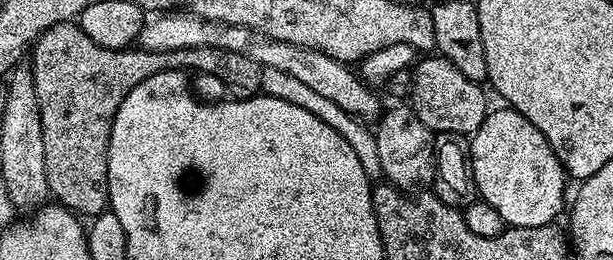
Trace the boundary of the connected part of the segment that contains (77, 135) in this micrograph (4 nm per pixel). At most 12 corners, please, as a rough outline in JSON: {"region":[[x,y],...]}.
{"region":[[74,21],[34,42],[50,197],[110,204],[112,123],[157,73],[215,77],[238,99],[263,68],[220,47],[92,43]]}

